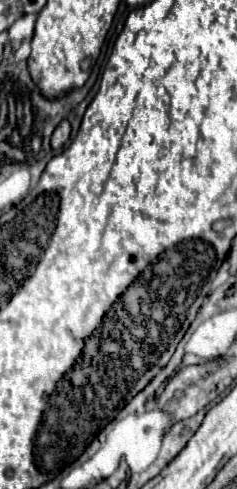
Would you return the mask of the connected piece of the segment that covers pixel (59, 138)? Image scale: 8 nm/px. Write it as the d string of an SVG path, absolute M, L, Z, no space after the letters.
M62 120L58 124L58 128L54 130L54 134L52 134L52 148L54 150L62 148L68 142L68 138L70 138L70 122L68 120Z

